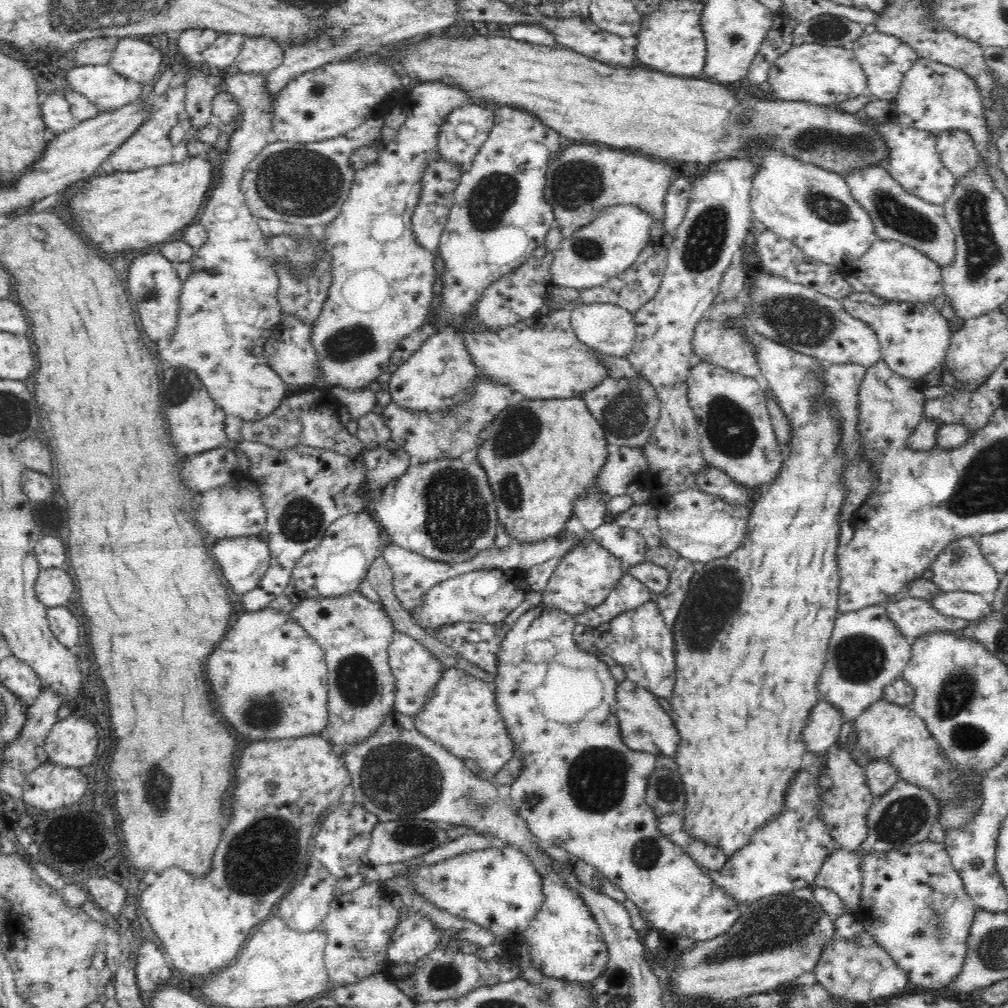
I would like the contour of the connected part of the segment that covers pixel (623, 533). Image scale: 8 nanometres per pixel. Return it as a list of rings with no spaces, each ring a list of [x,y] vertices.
[[[613,522],[600,525],[591,534],[593,540],[622,561],[624,569],[645,560],[645,538],[637,530]]]

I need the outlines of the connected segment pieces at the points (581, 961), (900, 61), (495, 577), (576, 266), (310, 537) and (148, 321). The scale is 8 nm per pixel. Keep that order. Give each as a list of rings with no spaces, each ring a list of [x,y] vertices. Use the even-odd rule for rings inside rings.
[[[546,870],[541,876],[544,904],[530,926],[520,935],[522,943],[529,947],[533,964],[545,976],[589,985],[602,976],[609,962],[609,951],[601,928],[586,903],[557,872]]]
[[[877,30],[870,35],[863,34],[849,46],[866,73],[867,92],[870,96],[873,99],[894,101],[906,72],[914,66],[918,58],[916,52],[896,36],[886,35]]]
[[[480,569],[455,576],[434,586],[422,599],[422,607],[412,612],[416,624],[426,630],[463,622],[487,625],[502,622],[508,612],[515,609],[526,598],[530,589],[526,582],[526,571],[509,569]]]
[[[614,204],[608,208],[602,208],[592,222],[576,229],[570,236],[563,237],[559,248],[553,251],[553,262],[550,268],[553,283],[557,286],[576,288],[579,291],[602,286],[612,276],[618,276],[624,272],[638,258],[640,252],[650,246],[652,241],[650,229],[654,221],[654,217],[650,213],[633,204]]]
[[[250,441],[233,443],[233,446],[235,450],[240,450],[250,459],[252,465],[249,469],[249,481],[258,488],[267,511],[266,529],[258,537],[268,543],[271,554],[270,564],[258,582],[258,586],[242,595],[242,604],[246,606],[246,610],[262,610],[268,607],[272,600],[284,600],[284,590],[288,587],[298,560],[322,540],[325,531],[336,520],[342,516],[362,513],[362,508],[366,508],[364,484],[367,469],[364,460],[358,460],[358,457],[345,456],[304,444],[282,450],[268,447],[262,442]]]
[[[161,251],[142,254],[132,262],[128,272],[129,300],[138,307],[143,331],[154,342],[172,340],[178,326],[178,304],[182,286],[183,281],[180,280],[174,264],[170,263]]]

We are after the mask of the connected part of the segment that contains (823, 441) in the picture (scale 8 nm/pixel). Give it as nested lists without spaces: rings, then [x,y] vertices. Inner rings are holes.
[[[751,327],[744,329],[743,335],[757,352],[757,363],[761,370],[760,379],[765,386],[772,390],[774,399],[790,421],[792,428],[792,437],[788,442],[790,454],[788,454],[788,458],[784,459],[783,470],[776,481],[755,494],[755,500],[750,505],[751,516],[747,524],[746,538],[744,538],[740,548],[725,558],[712,560],[697,568],[691,578],[692,584],[684,599],[684,604],[681,606],[680,614],[672,627],[676,650],[676,686],[674,686],[674,696],[672,696],[672,710],[674,712],[670,716],[680,732],[680,748],[676,752],[676,764],[678,764],[684,788],[686,788],[685,807],[682,812],[684,815],[683,829],[696,840],[703,840],[707,844],[719,848],[728,857],[740,852],[750,842],[750,838],[754,836],[754,832],[758,828],[764,828],[768,822],[776,820],[784,812],[784,798],[786,798],[788,786],[790,786],[792,778],[796,776],[796,770],[800,770],[802,754],[806,754],[806,746],[804,746],[800,736],[802,736],[802,730],[806,726],[806,720],[808,720],[812,708],[818,702],[816,684],[818,684],[820,674],[822,674],[827,662],[827,652],[835,620],[840,615],[838,601],[841,575],[837,562],[837,546],[843,523],[840,521],[840,511],[844,504],[844,496],[846,496],[842,475],[848,466],[848,458],[844,457],[840,446],[842,433],[839,420],[835,418],[833,408],[829,406],[829,400],[825,400],[825,394],[823,394],[825,384],[821,381],[823,373],[821,370],[827,363],[820,358],[800,354],[783,344],[778,344],[752,330]]]

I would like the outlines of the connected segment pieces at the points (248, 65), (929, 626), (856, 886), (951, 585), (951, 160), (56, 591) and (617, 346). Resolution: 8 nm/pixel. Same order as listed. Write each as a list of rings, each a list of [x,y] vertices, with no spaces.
[[[246,37],[233,70],[244,74],[266,75],[282,64],[284,54],[284,47],[274,39]]]
[[[907,594],[898,602],[888,602],[885,604],[885,609],[890,620],[911,643],[913,643],[916,638],[928,634],[928,632],[940,632],[940,630],[942,632],[960,632],[963,628],[971,624],[971,622],[963,618],[944,616],[932,606],[931,601],[917,597],[908,597]]]
[[[836,849],[818,871],[813,888],[830,888],[841,898],[851,915],[856,915],[862,890],[862,852]]]
[[[965,536],[950,542],[943,552],[938,554],[936,560],[930,566],[933,577],[931,581],[943,592],[968,592],[978,595],[991,596],[999,588],[997,572],[987,557],[980,551],[979,539],[977,536]]]
[[[946,130],[937,135],[936,150],[944,166],[958,179],[968,176],[980,160],[973,138],[963,130]]]
[[[67,567],[41,570],[35,582],[36,597],[48,608],[66,606],[74,594]]]
[[[594,302],[577,305],[570,318],[572,331],[577,339],[597,352],[616,357],[627,357],[632,352],[637,332],[634,314],[629,310],[610,302]]]

